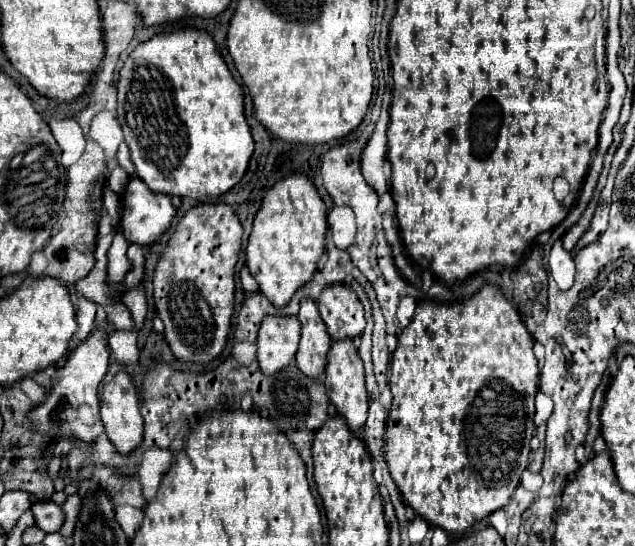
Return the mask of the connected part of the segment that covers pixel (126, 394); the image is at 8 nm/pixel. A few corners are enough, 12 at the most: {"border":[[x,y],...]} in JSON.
{"border":[[121,370],[103,386],[101,420],[117,452],[143,442],[137,388]]}

